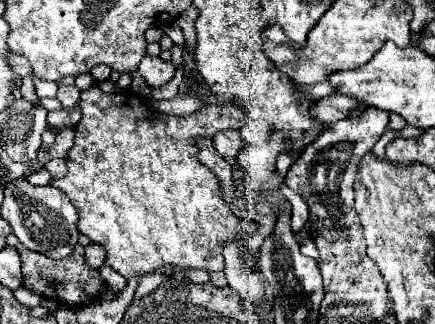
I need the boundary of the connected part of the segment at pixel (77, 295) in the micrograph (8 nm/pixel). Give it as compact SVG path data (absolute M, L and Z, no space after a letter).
M22 244L16 250L20 252L20 258L22 258L24 288L28 288L48 300L56 300L56 302L68 304L68 306L86 306L90 302L94 302L100 296L100 292L104 290L104 280L100 278L98 270L94 270L86 264L82 246L76 246L76 250L68 258L62 258L62 260L52 260L44 254L26 250Z

